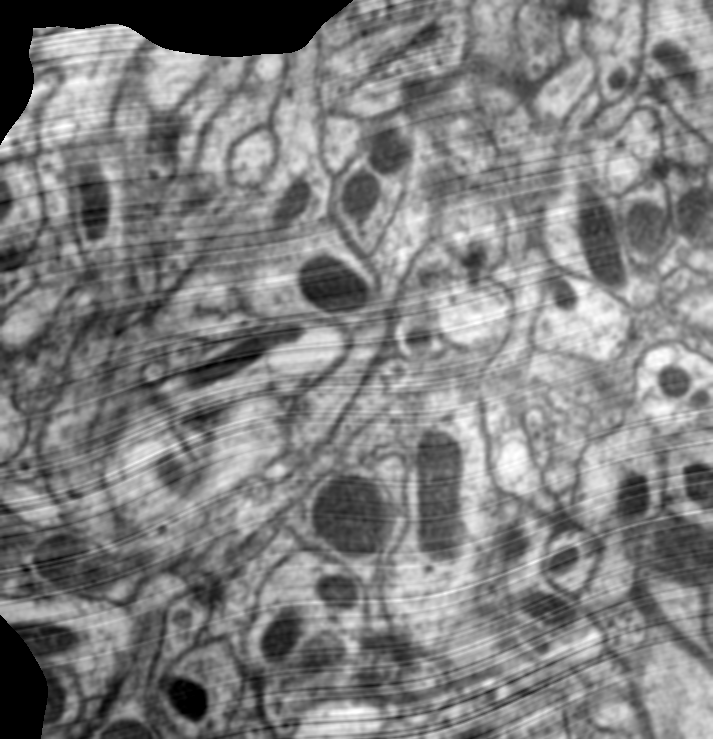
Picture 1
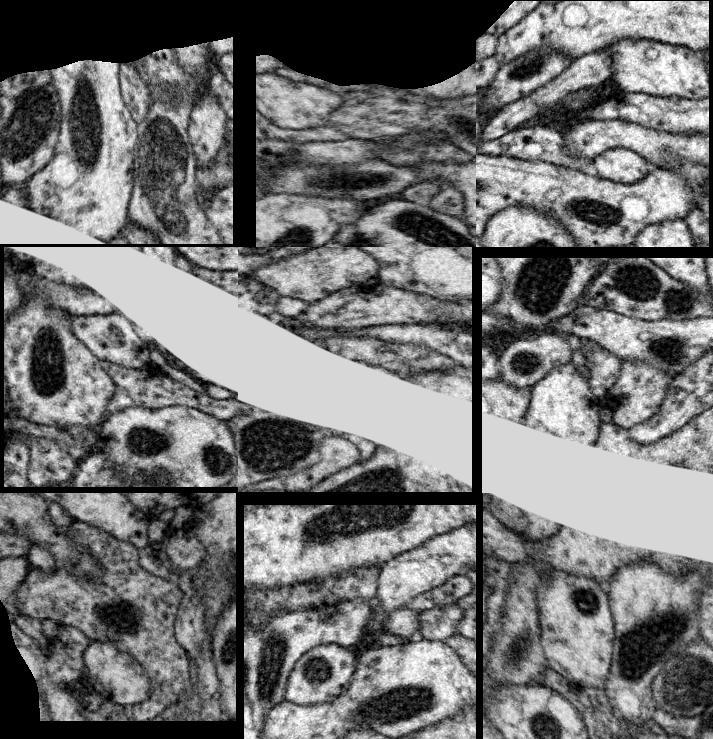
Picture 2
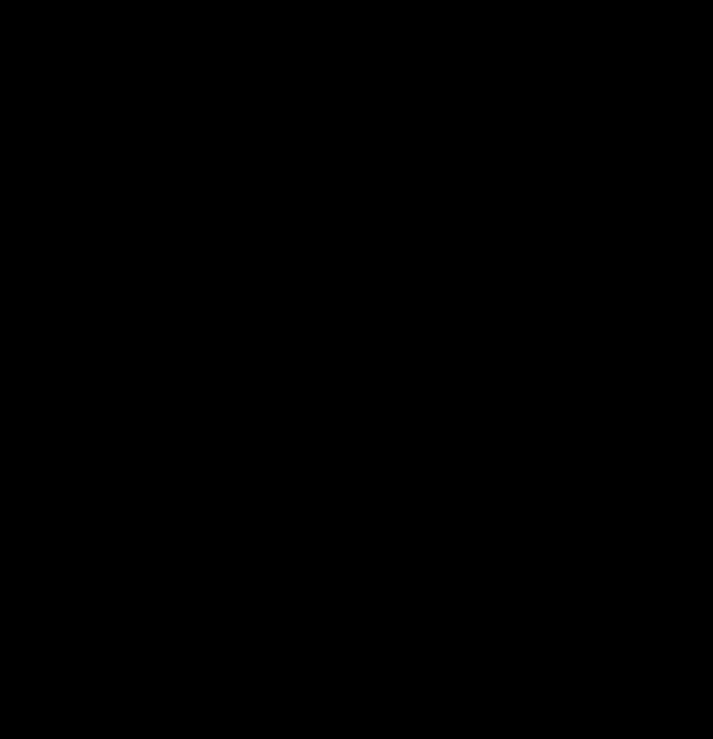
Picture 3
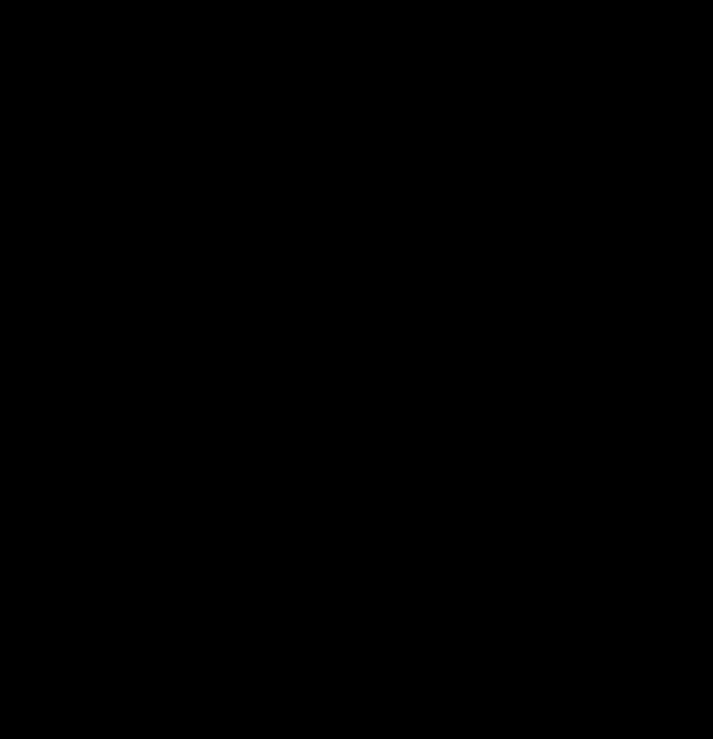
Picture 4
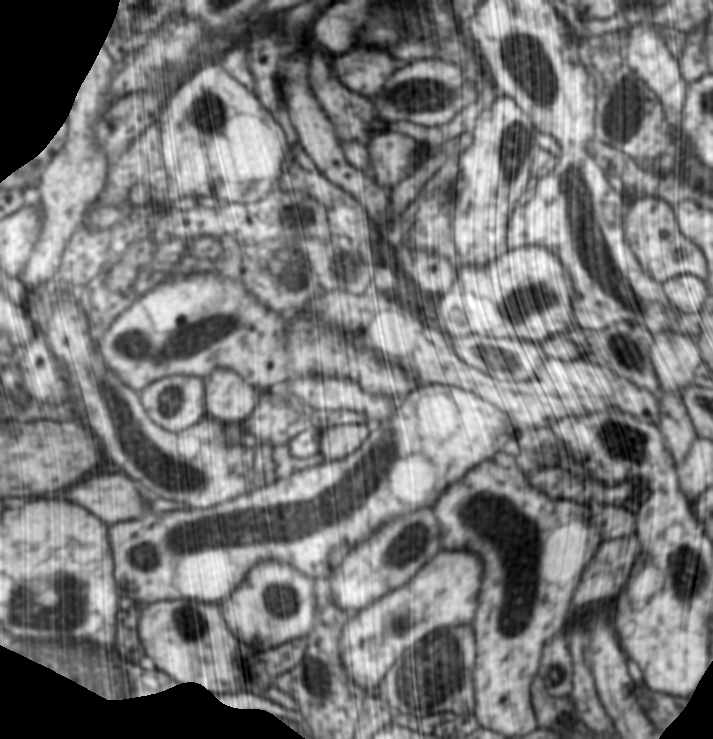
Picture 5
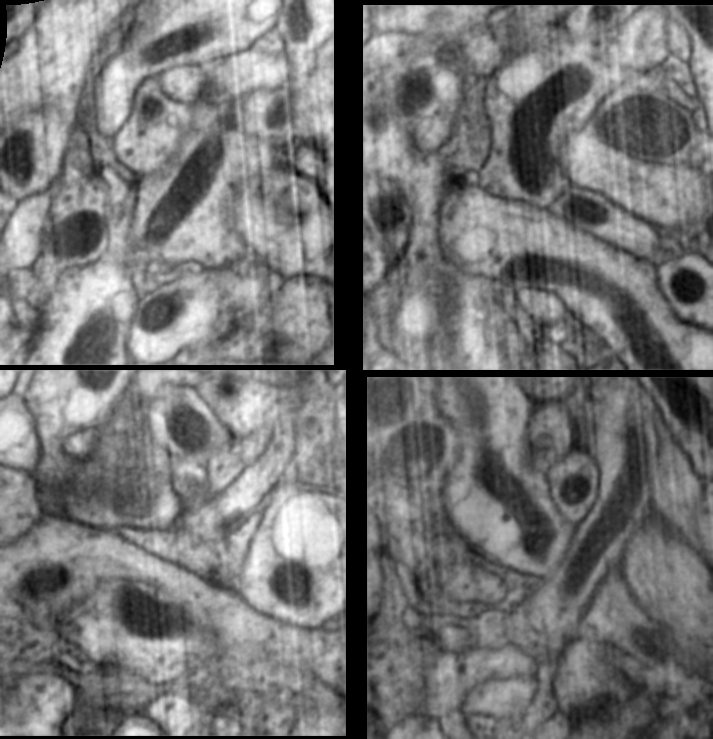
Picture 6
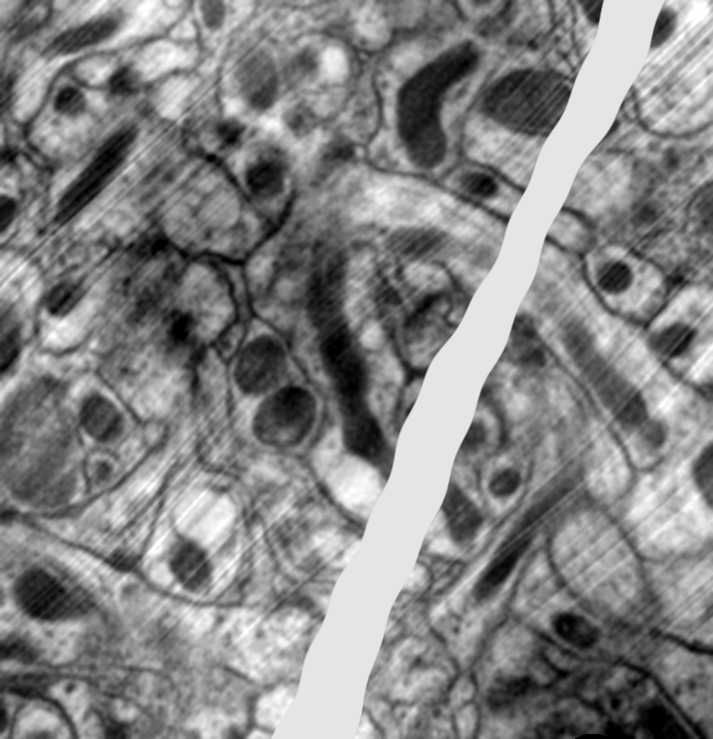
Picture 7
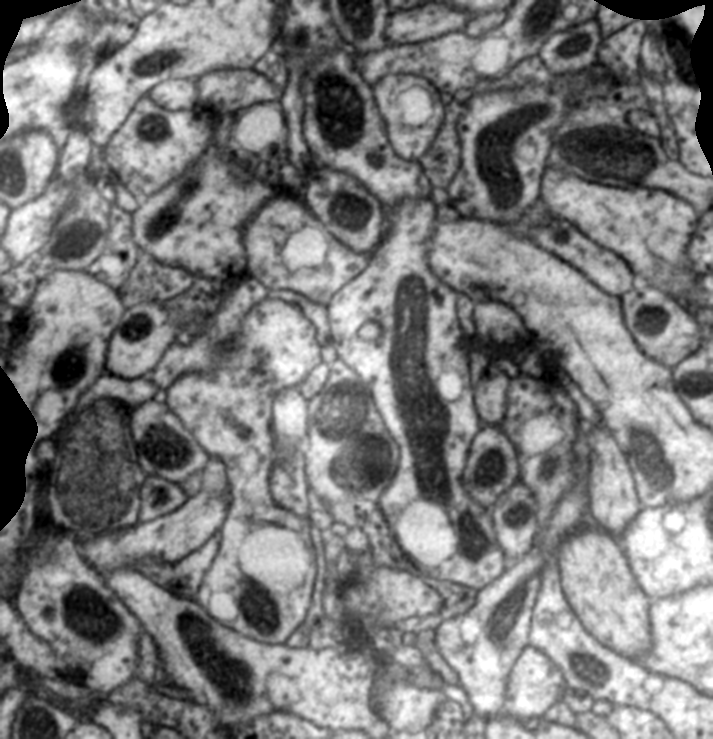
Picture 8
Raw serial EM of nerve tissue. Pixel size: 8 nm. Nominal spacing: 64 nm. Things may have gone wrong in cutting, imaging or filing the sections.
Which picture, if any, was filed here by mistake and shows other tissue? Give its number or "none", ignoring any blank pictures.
none

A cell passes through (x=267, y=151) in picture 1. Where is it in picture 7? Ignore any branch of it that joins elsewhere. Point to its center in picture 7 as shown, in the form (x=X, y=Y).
(x=96, y=70)

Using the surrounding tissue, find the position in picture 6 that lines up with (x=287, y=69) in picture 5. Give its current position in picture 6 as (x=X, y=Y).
(x=214, y=527)

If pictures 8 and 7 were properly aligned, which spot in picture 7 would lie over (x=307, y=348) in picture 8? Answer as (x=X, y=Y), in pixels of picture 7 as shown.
(x=223, y=307)

